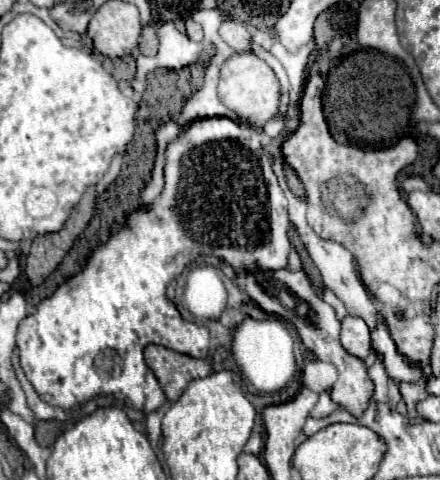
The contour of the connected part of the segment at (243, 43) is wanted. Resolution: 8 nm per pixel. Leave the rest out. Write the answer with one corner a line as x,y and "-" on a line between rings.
224,20
220,26
220,36
228,46
232,46
236,52
246,52
250,50
250,40
252,32
248,30
246,24
236,22
236,20

